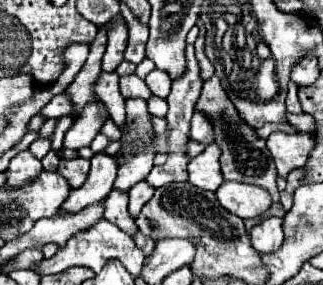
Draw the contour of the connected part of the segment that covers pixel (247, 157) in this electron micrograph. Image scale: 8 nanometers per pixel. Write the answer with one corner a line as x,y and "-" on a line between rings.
212,76
210,80
204,82
202,86
202,94
196,102
196,110
200,114
204,114
212,128
214,128
214,136
216,136
216,144
222,150
222,174
224,180
236,180
236,182
246,182
246,184
254,184
254,186
262,186
272,194
274,204
278,202
278,188
276,188
276,166
274,160
270,156
270,150
266,148
266,140
260,138
256,134
256,130
252,126
248,126
236,106
230,102
228,94
222,90
220,80
216,76

